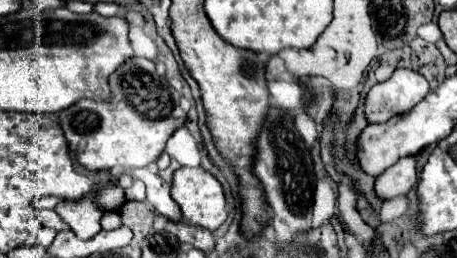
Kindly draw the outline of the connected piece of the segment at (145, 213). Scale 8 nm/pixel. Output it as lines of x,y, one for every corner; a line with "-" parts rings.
125,202
119,208
123,224
131,224
133,240
143,240
145,234
151,230
151,224
155,220
153,212
145,202

